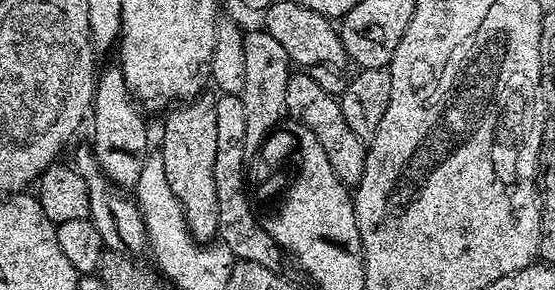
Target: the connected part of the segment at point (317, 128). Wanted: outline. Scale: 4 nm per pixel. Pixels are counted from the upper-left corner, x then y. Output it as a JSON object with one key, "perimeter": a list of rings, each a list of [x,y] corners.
{"perimeter":[[[310,72],[292,73],[289,88],[285,90],[287,97],[287,113],[298,125],[309,128],[317,140],[321,140],[321,148],[325,148],[325,156],[329,156],[329,165],[341,184],[348,188],[358,186],[361,176],[365,172],[367,146],[355,135],[353,128],[345,121],[345,116],[339,107],[336,95],[325,92],[317,80],[313,80]]]}

